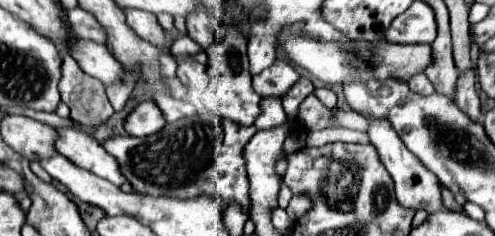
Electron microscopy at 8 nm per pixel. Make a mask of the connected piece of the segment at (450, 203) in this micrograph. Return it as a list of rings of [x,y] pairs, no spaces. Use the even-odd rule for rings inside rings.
[[[441,184],[441,202],[443,202],[443,206],[447,208],[447,210],[453,210],[453,212],[463,212],[465,214],[465,210],[463,210],[463,206],[455,200],[455,194],[447,188],[447,186],[443,186]]]

